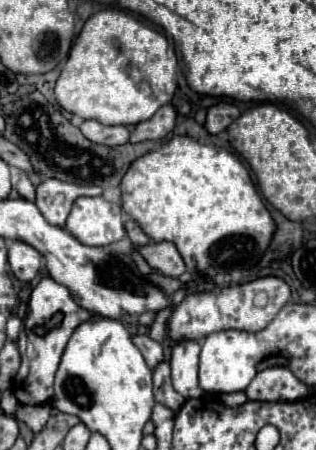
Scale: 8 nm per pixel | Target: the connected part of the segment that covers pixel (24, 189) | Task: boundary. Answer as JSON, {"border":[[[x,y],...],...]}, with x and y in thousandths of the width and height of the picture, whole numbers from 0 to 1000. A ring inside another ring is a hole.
{"border":[[[70,384],[70,398],[63,398],[63,407],[57,407],[51,420],[57,420],[57,429],[63,429],[82,447],[95,447],[95,451],[114,447],[114,420],[108,420],[108,411],[101,411],[101,402],[89,398],[82,384]]]}

